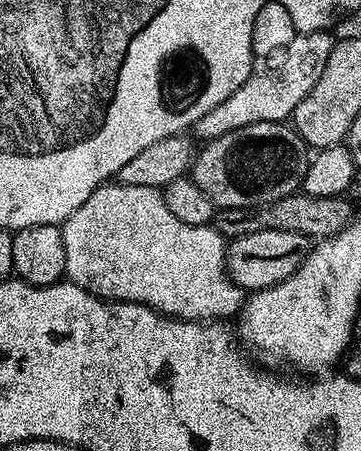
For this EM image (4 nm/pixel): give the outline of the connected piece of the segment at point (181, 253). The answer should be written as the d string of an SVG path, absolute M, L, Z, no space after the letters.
M120 184L100 186L95 192L91 192L91 196L87 196L87 200L83 200L83 204L79 204L79 208L75 208L75 212L71 212L69 219L61 226L61 231L63 232L63 248L67 252L65 278L75 283L79 288L91 292L96 298L103 298L110 302L138 302L144 306L150 306L152 310L158 310L159 313L168 317L181 318L184 322L225 320L228 319L228 314L236 315L241 309L243 291L232 282L225 269L225 251L227 245L225 235L221 234L217 230L216 225L213 224L208 226L183 224L183 220L179 220L179 216L175 216L175 212L171 212L171 208L167 208L165 195L161 190L139 188L138 186L123 186Z

